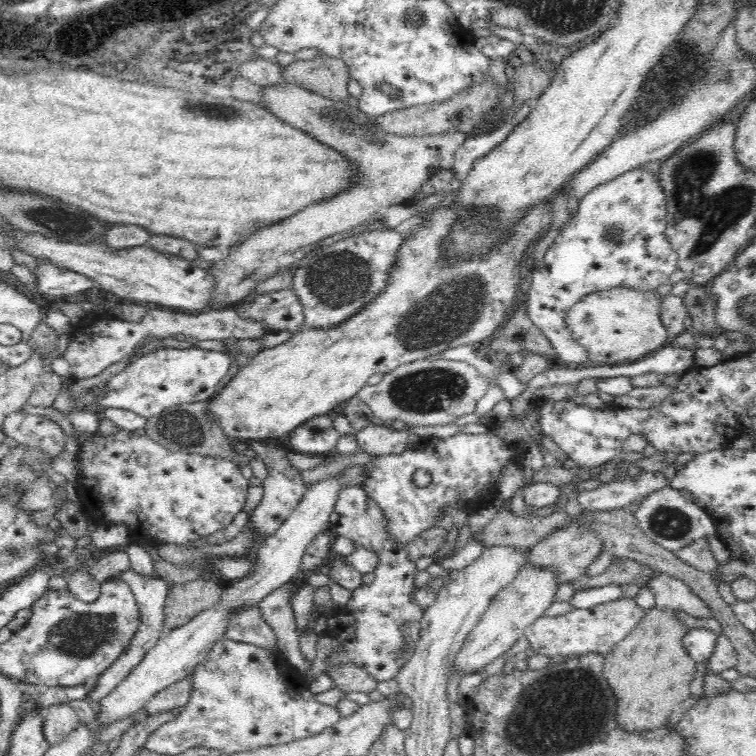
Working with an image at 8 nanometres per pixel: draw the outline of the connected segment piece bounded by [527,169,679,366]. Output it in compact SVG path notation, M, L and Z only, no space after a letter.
M634 169L608 180L579 200L578 210L542 258L528 290L527 312L532 323L552 344L554 359L582 366L588 351L568 331L566 316L580 300L612 288L652 292L678 269L679 257L666 236L667 200L659 177Z

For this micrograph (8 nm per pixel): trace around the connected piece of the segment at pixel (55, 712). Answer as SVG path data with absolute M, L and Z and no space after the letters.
M64 703L45 708L44 715L44 734L51 746L64 742L81 722L76 710Z

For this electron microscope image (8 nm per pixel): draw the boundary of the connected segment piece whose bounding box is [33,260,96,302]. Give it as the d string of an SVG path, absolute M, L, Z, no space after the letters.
M44 260L37 262L33 273L37 279L36 286L41 293L55 298L56 302L64 300L67 296L91 290L96 284L82 274L66 268L57 268L52 262Z

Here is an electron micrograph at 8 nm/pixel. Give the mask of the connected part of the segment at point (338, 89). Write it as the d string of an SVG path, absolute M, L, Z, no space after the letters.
M318 54L309 60L294 58L282 68L289 84L298 85L316 94L336 100L347 100L349 70L344 60Z

